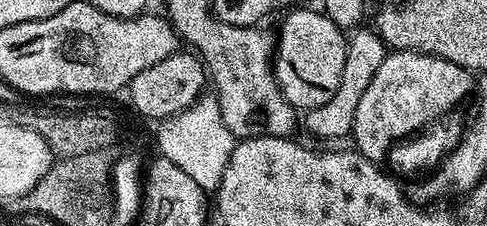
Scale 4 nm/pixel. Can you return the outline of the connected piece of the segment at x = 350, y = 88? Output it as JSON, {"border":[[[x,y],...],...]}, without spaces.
{"border":[[[360,26],[347,37],[346,66],[342,66],[342,82],[334,90],[334,98],[317,108],[309,108],[303,113],[302,128],[320,140],[336,140],[339,136],[347,137],[354,126],[354,113],[362,93],[370,86],[378,66],[382,66],[386,55],[386,45],[379,34],[371,27]]]}

